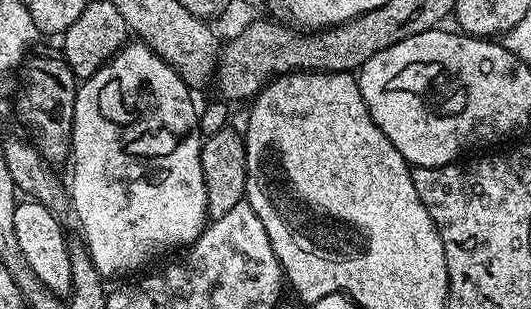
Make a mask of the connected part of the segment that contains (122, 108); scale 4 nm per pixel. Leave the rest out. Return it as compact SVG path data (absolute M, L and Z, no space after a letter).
M131 41L124 45L117 54L110 59L93 77L82 80L78 84L75 93L75 108L73 109L73 129L71 130L71 154L70 162L75 162L75 172L69 178L69 194L71 196L70 210L75 211L79 218L79 227L83 230L81 236L87 252L91 255L93 265L97 273L104 280L111 281L114 275L127 275L138 267L146 265L150 259L163 255L166 251L186 249L195 242L195 238L203 232L208 222L207 194L205 193L205 181L201 173L201 143L194 139L197 131L197 106L191 100L192 88L181 81L181 77L170 67L170 65L159 56L156 51L151 50L142 41Z

